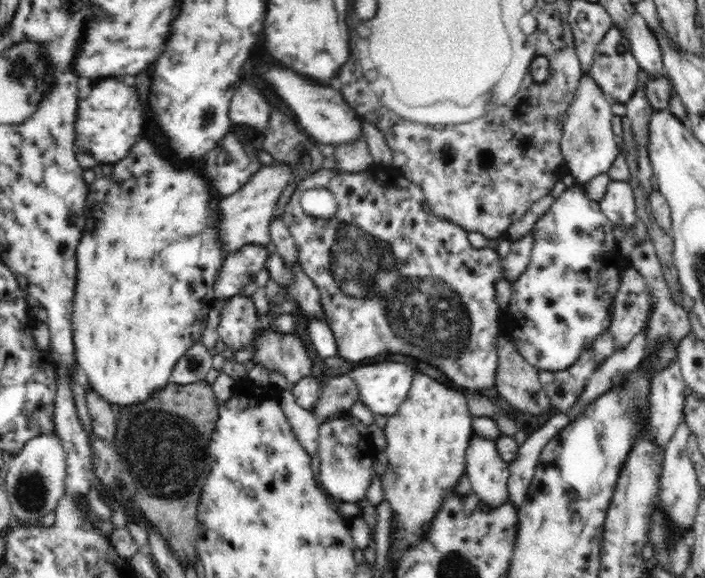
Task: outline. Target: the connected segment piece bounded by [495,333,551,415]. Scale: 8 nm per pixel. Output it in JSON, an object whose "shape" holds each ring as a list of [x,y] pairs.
{"shape":[[[500,333],[496,340],[498,352],[498,369],[496,372],[495,388],[504,400],[507,400],[514,408],[521,411],[530,412],[530,414],[544,414],[550,408],[550,397],[542,389],[542,383],[538,378],[539,370],[528,364],[520,356],[518,349],[510,339],[510,336]]]}

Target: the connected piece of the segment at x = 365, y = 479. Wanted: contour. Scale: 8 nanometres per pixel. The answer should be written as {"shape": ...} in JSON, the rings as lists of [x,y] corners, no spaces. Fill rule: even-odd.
{"shape":[[[339,415],[320,423],[317,454],[320,457],[319,482],[329,496],[340,502],[355,503],[366,497],[368,487],[376,474],[374,450],[368,438],[358,432],[352,421]]]}

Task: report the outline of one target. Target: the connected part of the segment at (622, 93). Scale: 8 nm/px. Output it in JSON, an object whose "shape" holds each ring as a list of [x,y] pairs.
{"shape":[[[613,24],[612,28],[604,35],[598,43],[594,60],[588,75],[592,77],[602,93],[607,98],[612,98],[618,103],[626,104],[636,93],[638,82],[638,72],[640,70],[637,60],[631,51],[630,43],[627,42],[623,32]]]}

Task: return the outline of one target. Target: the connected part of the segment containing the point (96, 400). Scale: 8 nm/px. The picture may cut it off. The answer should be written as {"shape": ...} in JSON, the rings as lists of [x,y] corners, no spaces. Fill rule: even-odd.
{"shape":[[[89,386],[86,387],[86,405],[92,418],[93,436],[106,440],[113,447],[117,432],[117,411]]]}

